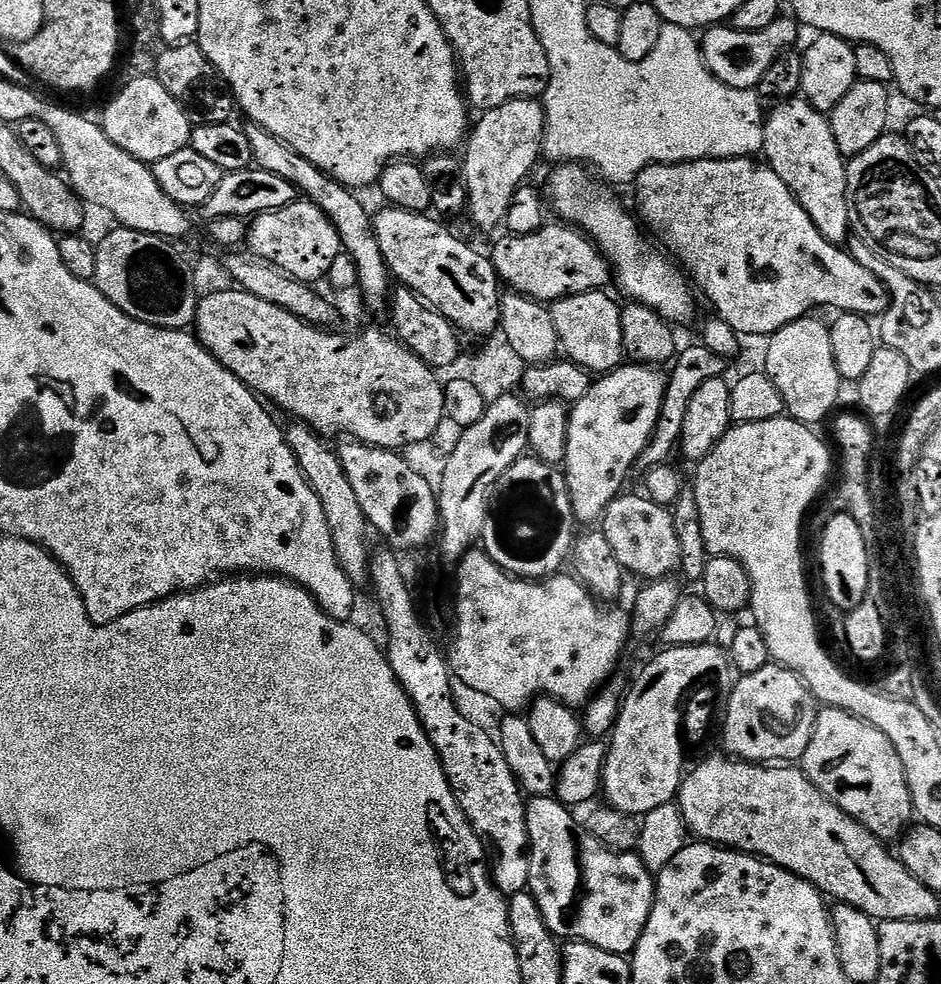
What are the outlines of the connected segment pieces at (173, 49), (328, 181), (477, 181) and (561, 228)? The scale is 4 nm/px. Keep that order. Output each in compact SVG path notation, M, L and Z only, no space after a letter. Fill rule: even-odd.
M189 42L186 44L174 44L165 47L157 58L156 71L154 73L156 80L162 82L162 86L166 86L166 90L170 90L170 94L184 108L184 113L193 121L200 124L226 124L229 123L230 115L234 112L234 97L228 87L228 84L222 78L222 74L210 62L210 58L206 58L206 54L202 51L199 44Z
M248 122L242 129L253 148L252 159L255 167L270 170L270 174L278 174L278 178L286 178L286 182L293 184L303 199L309 200L328 215L340 235L341 249L358 266L358 287L364 295L367 311L372 314L373 312L387 313L390 308L390 287L388 288L390 273L382 258L382 250L378 246L373 217L362 210L362 204L358 202L355 191L339 184L327 172L318 170L314 162L306 162L302 154L290 150L286 142L274 138L274 134L262 130L262 126Z
M539 99L535 100L511 100L510 102L506 102L502 106L498 106L494 110L490 110L489 112L483 113L479 117L481 120L477 122L475 121L474 127L470 132L470 139L467 141L466 147L463 149L464 156L462 155L462 171L464 173L465 180L468 181L468 207L466 209L467 215L472 215L472 220L477 224L478 227L481 228L484 232L492 232L496 227L503 225L505 221L508 219L508 211L510 210L510 202L514 198L514 194L516 193L516 189L521 187L525 183L524 180L528 175L532 172L532 167L536 164L536 159L539 161L542 156L542 145L544 143L544 133L546 131L544 127L544 106L543 103Z
M564 222L555 223L545 223L534 234L504 234L493 246L490 259L501 285L517 292L519 296L538 300L545 306L564 296L607 289L613 274L600 249L579 228Z

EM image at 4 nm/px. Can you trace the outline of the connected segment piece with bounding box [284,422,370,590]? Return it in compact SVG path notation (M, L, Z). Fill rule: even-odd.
M289 423L284 428L284 437L302 470L304 477L310 482L314 494L322 502L322 510L326 514L326 522L330 526L330 538L334 542L334 554L338 558L338 566L350 578L352 587L357 590L367 589L370 584L368 561L368 519L362 514L362 506L354 494L354 486L350 486L350 478L346 478L346 470L340 461L340 453L331 448L325 437L319 436L309 424Z

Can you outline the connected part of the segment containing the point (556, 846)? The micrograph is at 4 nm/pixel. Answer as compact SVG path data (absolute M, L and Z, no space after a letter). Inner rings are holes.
M555 795L546 798L531 797L527 801L526 810L526 830L528 831L528 857L530 858L530 882L528 883L528 892L530 892L537 903L538 910L541 911L542 918L545 920L545 926L553 935L564 942L581 940L590 946L598 946L598 950L610 950L619 956L628 956L638 946L638 938L642 938L642 930L646 930L646 922L650 918L652 903L656 901L656 882L654 873L642 862L642 858L635 851L619 852L595 837L592 832L588 832L585 825L575 820L573 809L560 803Z

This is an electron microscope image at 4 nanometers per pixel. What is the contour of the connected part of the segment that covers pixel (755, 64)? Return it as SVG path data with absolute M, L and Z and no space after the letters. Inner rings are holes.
M781 18L775 20L766 30L757 32L739 32L730 26L712 26L705 36L700 40L700 52L704 55L706 66L710 74L718 82L722 82L731 88L738 90L759 89L762 77L766 70L770 70L774 58L778 58L783 52L789 51L796 40L796 28L798 24L795 19Z

